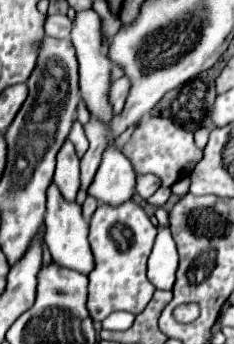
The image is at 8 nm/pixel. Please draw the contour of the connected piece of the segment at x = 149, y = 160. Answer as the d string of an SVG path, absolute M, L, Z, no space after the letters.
M152 117L142 121L134 131L132 139L124 145L124 155L132 161L136 173L158 175L162 179L162 187L174 185L188 161L202 159L202 151L196 149L192 133L182 127L176 127L170 119L162 119L162 117Z

